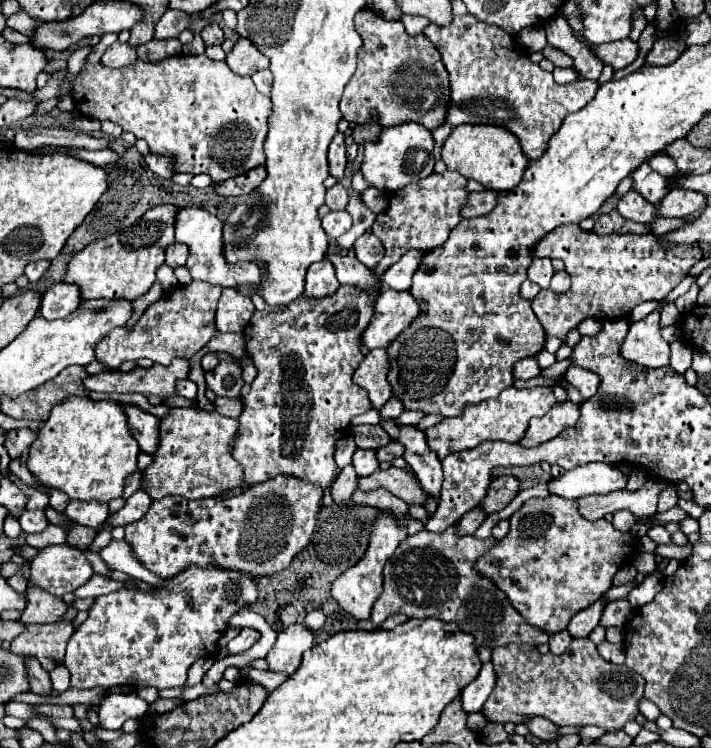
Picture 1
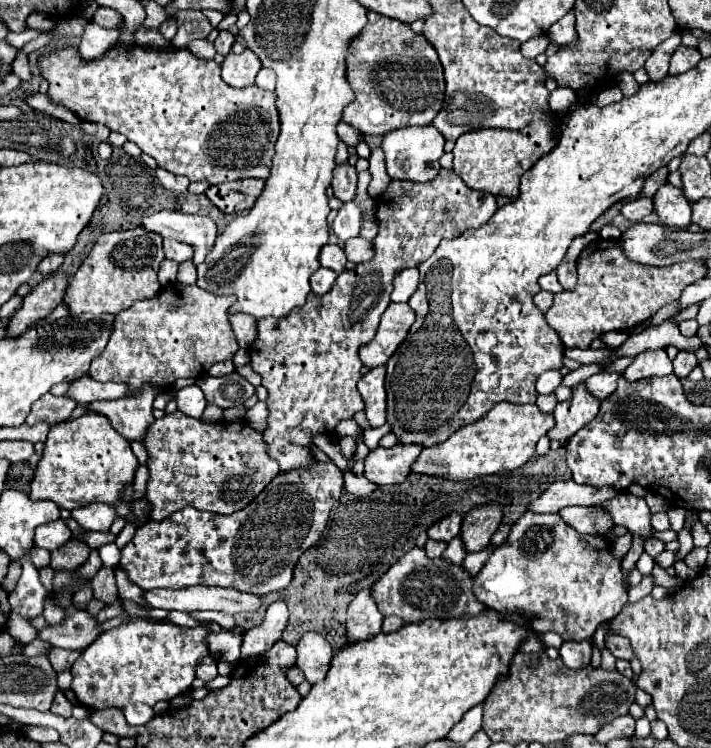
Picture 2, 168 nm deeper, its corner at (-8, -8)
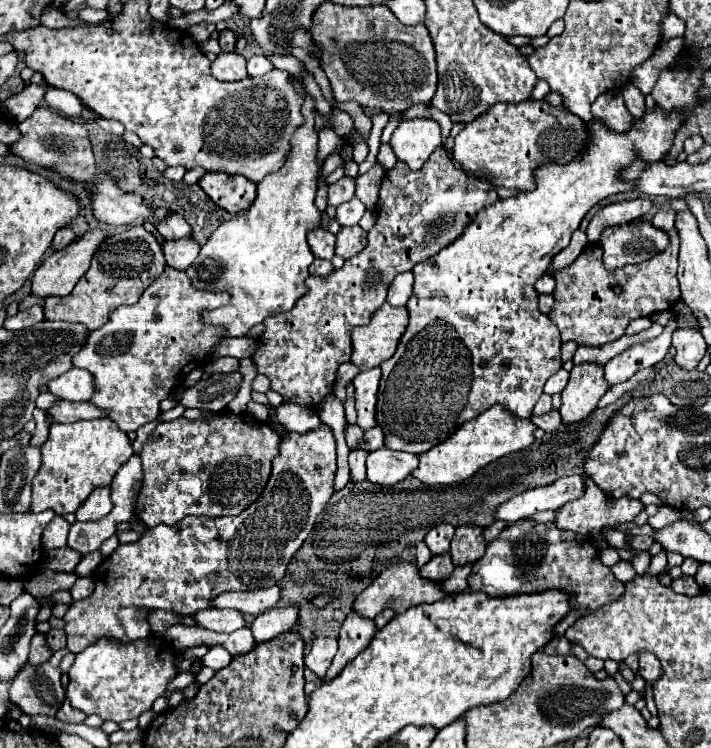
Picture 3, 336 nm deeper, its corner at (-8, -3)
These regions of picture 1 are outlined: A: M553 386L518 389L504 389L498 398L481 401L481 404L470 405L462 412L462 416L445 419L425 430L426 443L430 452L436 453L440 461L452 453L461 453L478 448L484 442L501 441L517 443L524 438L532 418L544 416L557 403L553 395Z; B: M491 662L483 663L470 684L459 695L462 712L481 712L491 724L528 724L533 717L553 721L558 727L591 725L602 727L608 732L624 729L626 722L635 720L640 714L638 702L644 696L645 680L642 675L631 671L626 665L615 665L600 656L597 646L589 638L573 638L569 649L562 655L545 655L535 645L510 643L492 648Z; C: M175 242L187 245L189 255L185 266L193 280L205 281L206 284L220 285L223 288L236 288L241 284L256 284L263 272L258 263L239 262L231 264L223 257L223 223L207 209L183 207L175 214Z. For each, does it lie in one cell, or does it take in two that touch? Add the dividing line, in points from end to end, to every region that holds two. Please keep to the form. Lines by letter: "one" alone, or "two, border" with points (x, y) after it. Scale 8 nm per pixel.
A: one
B: two, border (491, 662), (495, 684), (481, 706), (481, 711)
C: one

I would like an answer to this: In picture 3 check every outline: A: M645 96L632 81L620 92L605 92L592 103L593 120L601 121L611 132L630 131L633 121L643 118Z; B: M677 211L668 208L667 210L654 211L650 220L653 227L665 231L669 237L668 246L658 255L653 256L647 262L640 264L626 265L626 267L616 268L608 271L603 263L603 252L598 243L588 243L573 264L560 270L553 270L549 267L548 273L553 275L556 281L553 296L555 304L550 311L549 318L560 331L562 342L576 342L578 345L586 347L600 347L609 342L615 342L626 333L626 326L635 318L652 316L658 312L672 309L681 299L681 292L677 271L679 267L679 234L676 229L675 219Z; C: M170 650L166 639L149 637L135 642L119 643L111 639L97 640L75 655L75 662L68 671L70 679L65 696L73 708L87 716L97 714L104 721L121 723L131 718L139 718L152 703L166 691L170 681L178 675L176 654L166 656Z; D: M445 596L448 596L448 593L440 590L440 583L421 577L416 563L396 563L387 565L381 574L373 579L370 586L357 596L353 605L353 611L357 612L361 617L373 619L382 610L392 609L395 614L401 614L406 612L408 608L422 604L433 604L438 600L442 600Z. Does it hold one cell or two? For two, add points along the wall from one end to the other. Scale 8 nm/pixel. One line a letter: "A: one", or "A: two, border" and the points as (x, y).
A: two, border (620, 92), (625, 107), (633, 120)
B: one
C: one
D: one

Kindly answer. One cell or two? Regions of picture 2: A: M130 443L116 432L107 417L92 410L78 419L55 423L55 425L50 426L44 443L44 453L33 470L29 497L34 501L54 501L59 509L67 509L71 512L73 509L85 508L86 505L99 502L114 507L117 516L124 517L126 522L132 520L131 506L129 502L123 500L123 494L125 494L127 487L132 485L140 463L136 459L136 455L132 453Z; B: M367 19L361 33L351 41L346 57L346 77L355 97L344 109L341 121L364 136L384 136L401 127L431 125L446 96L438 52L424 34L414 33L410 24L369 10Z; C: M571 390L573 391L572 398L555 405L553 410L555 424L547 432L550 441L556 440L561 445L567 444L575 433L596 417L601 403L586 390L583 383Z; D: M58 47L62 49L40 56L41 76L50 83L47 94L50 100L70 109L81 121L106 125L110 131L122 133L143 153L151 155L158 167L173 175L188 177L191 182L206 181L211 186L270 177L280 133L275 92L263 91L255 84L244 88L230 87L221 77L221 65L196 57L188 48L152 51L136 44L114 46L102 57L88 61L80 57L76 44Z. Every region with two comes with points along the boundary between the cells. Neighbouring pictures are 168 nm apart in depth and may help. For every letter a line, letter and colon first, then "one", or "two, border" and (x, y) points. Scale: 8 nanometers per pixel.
A: one
B: one
C: one
D: one

